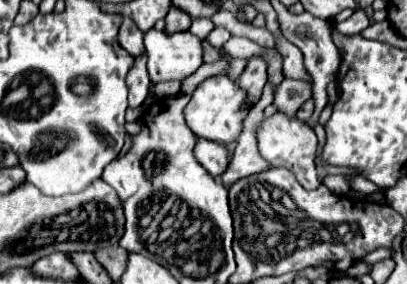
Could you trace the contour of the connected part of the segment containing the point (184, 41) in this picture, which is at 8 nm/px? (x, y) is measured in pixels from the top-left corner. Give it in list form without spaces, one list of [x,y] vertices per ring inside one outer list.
[[[152,28],[144,34],[144,46],[148,56],[148,74],[154,84],[184,80],[204,62],[202,40],[188,30],[168,34],[166,30]]]

